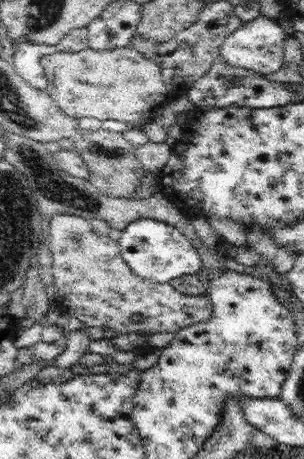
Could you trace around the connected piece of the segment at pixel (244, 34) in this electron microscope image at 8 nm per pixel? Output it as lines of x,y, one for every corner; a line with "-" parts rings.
253,16
250,21
243,22
241,28
236,29
226,36
221,45
220,53
223,59
230,65
245,67
256,73
266,75
278,71
284,64
284,44
288,34
280,26
276,18
266,16

